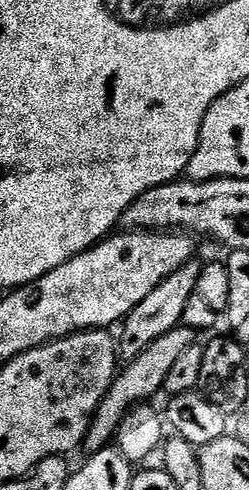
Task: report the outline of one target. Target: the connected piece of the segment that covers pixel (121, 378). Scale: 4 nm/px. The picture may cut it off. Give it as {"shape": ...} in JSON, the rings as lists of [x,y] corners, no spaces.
{"shape":[[[179,325],[173,327],[168,333],[164,333],[164,337],[152,341],[152,345],[148,349],[144,349],[144,353],[140,353],[140,357],[129,360],[129,363],[115,375],[113,385],[108,389],[104,401],[98,406],[98,411],[90,426],[90,432],[86,434],[85,450],[88,449],[87,452],[93,453],[101,451],[103,447],[107,446],[117,436],[118,427],[124,421],[126,414],[133,408],[150,401],[150,398],[158,390],[161,392],[165,388],[166,378],[172,365],[176,365],[176,360],[188,348],[195,346],[195,343],[196,332],[190,327]]]}

